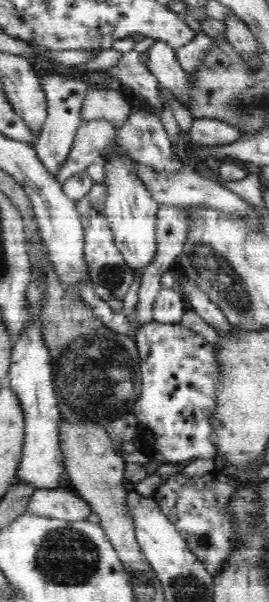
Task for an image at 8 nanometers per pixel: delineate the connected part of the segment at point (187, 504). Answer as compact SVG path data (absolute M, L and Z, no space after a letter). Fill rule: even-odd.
M214 470L196 477L181 473L170 475L152 496L212 576L217 573L217 569L221 569L225 553L229 553L229 525L225 525L225 501L229 501L229 493L233 493L229 477Z

